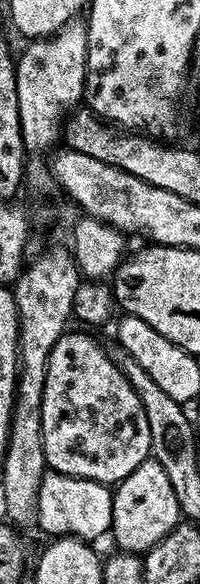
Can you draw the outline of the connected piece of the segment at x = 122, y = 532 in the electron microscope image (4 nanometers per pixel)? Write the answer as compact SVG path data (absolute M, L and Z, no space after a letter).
M147 459L133 472L115 485L112 494L112 527L110 536L116 539L116 548L122 552L143 554L149 552L174 526L181 523L178 498L174 494L174 486L170 486L170 478L166 478L166 470L154 459Z

